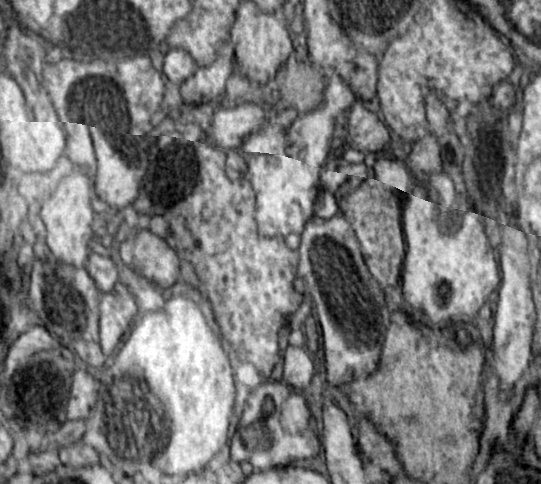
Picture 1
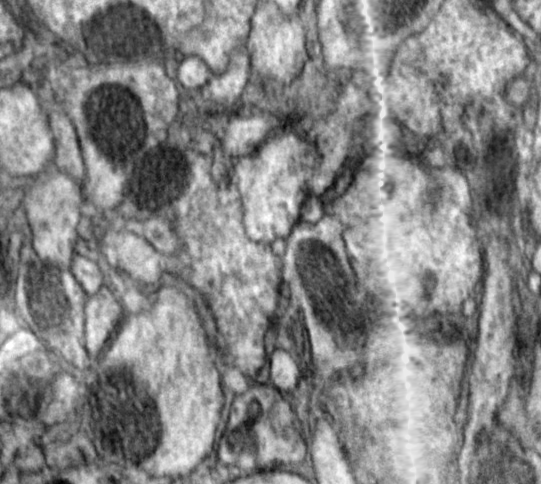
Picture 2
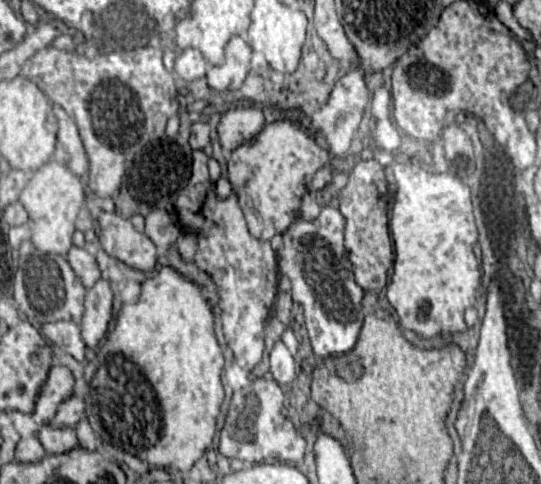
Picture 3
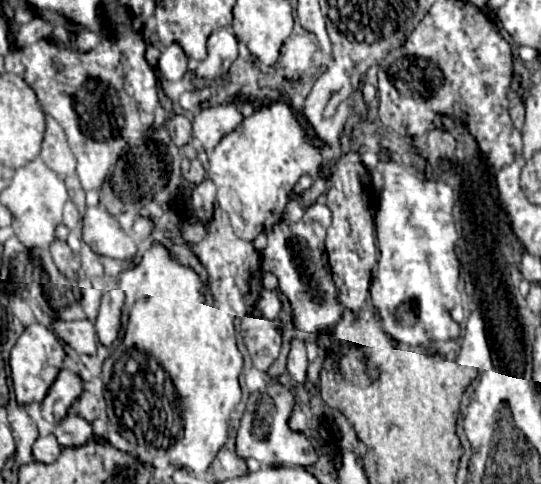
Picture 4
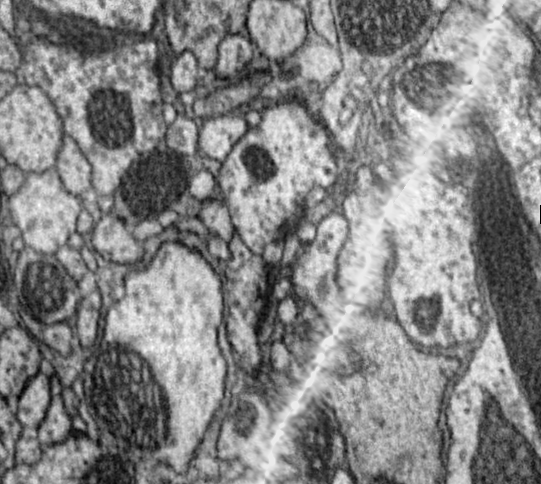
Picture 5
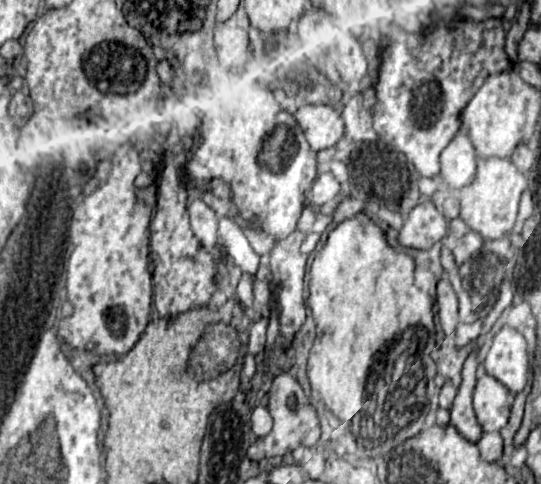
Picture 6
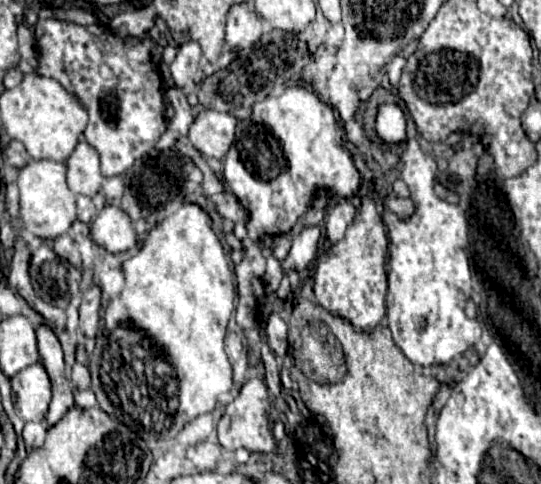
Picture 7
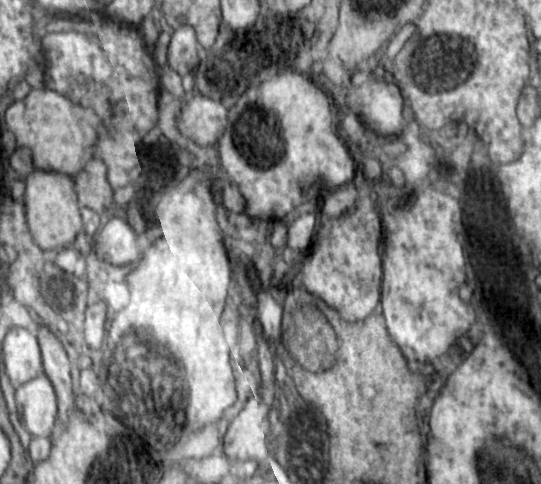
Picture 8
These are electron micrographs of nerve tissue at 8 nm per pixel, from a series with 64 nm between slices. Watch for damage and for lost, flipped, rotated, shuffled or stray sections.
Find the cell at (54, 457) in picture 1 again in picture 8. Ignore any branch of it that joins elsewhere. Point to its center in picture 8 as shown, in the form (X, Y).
(39, 448)

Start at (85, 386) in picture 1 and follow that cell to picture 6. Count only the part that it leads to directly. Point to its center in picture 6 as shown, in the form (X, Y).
(491, 409)

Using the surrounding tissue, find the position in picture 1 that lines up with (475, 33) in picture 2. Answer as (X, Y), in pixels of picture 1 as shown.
(461, 36)

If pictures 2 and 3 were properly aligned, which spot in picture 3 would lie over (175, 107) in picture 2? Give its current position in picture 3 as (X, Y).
(174, 101)

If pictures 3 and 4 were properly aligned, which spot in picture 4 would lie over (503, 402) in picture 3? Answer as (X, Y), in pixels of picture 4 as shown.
(519, 404)

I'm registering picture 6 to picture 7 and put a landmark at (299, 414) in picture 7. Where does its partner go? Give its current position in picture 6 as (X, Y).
(239, 409)

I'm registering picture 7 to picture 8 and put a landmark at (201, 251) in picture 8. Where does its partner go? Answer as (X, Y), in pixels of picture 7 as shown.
(206, 265)

